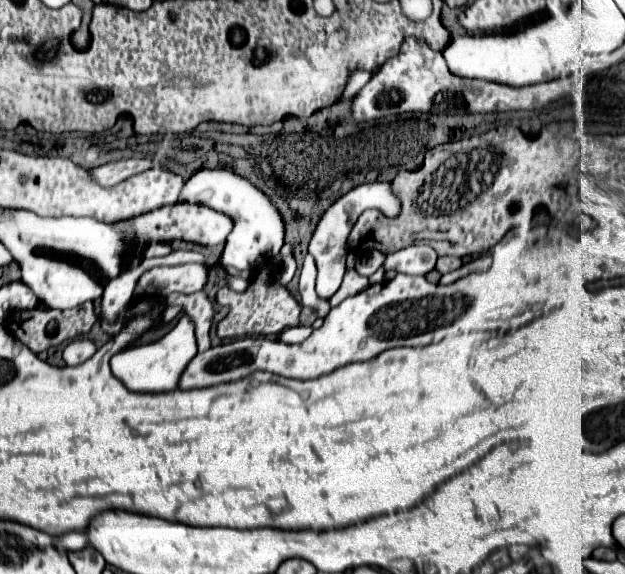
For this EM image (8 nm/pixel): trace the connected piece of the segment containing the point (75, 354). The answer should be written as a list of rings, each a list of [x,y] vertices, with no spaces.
[[[74,340],[64,348],[62,354],[66,366],[77,366],[84,362],[84,340]]]

